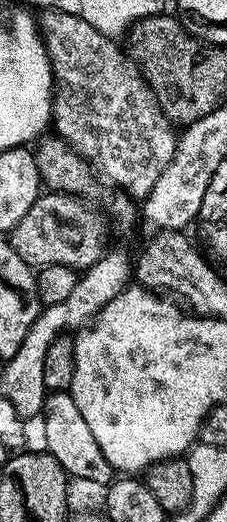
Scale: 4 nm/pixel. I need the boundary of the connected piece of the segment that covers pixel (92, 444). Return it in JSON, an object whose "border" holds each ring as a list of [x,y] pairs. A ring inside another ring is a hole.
{"border":[[[49,392],[44,398],[44,445],[43,448],[66,472],[69,478],[80,481],[89,481],[92,485],[107,487],[114,480],[114,470],[112,465],[102,455],[102,447],[94,440],[94,434],[90,432],[90,426],[86,424],[86,418],[78,411],[78,403],[74,403],[71,392],[62,393]]]}

